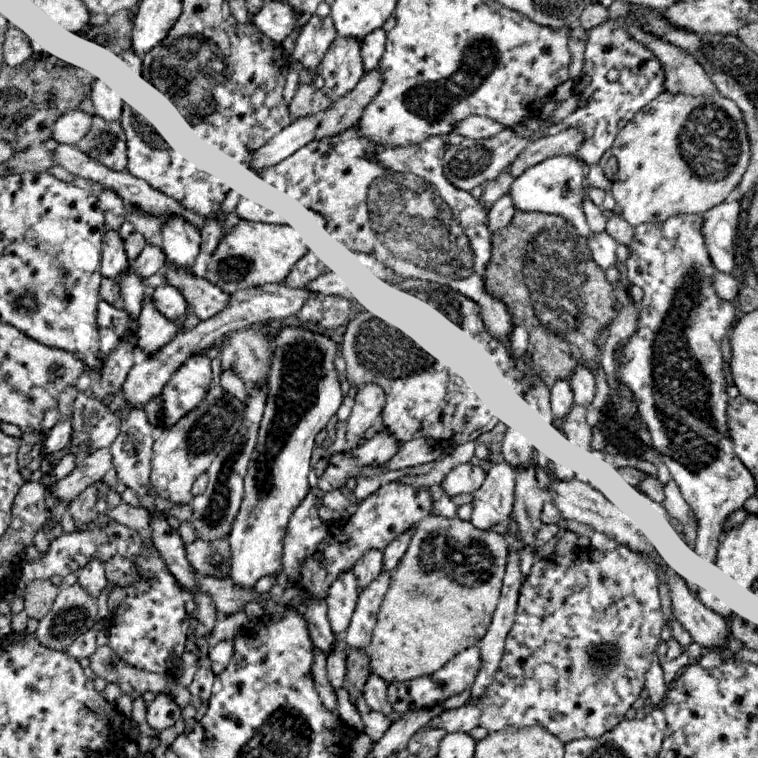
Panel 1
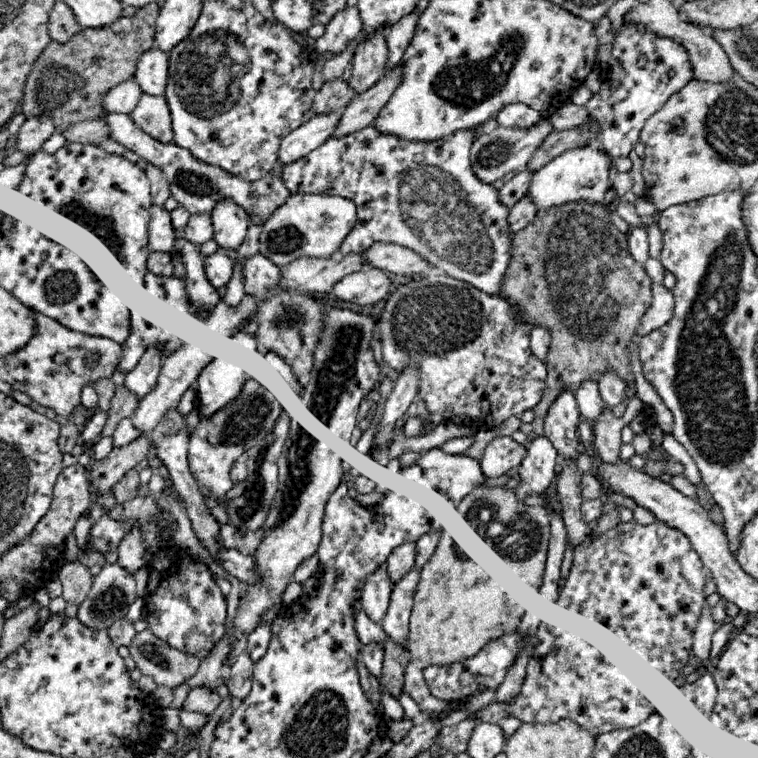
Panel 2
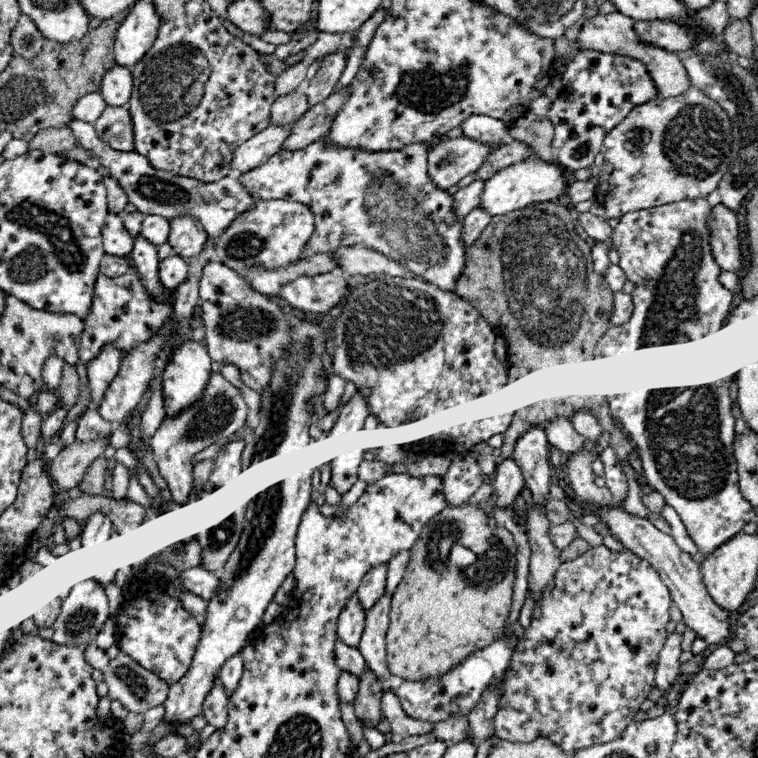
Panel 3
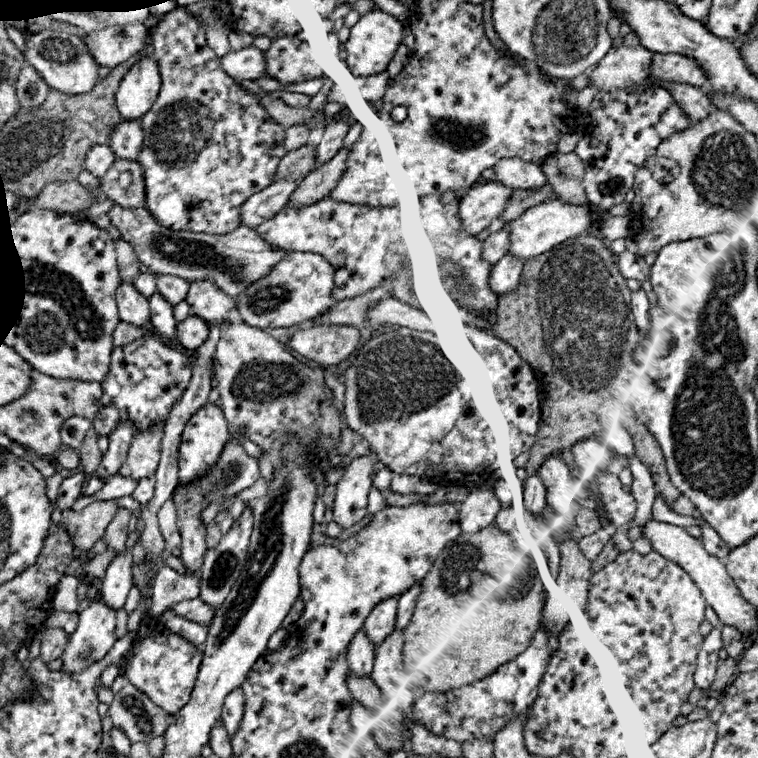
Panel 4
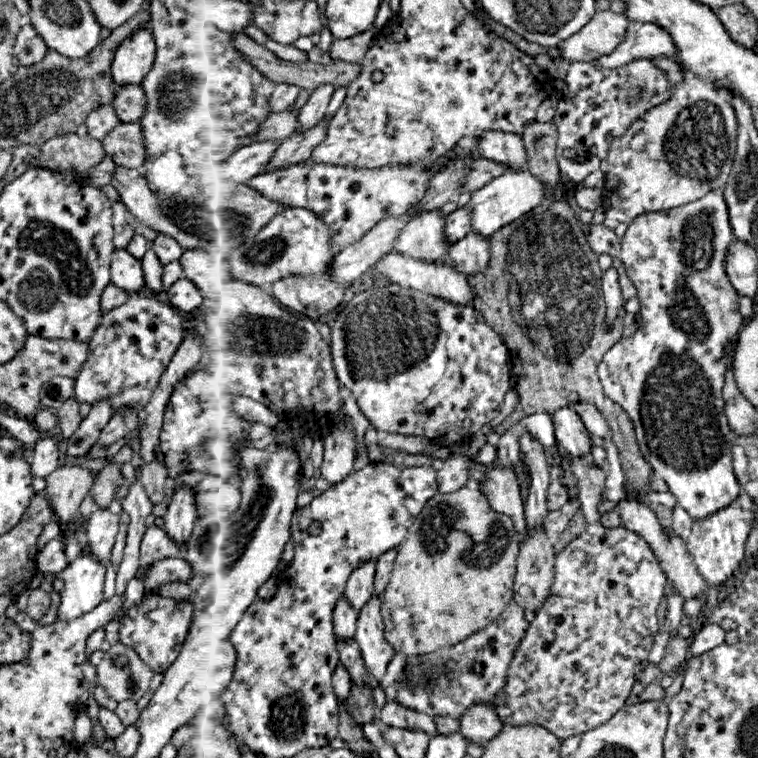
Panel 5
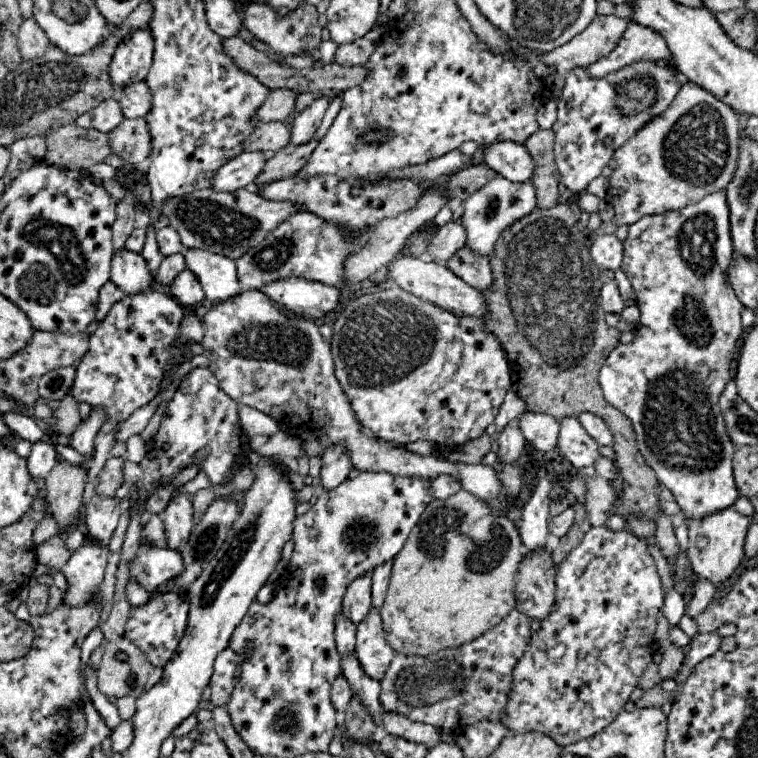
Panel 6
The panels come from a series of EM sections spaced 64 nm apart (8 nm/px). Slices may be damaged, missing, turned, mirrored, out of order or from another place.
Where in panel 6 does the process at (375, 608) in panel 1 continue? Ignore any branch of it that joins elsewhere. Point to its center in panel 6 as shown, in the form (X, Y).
(372, 650)

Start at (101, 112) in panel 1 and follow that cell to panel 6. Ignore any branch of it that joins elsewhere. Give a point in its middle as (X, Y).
(136, 101)

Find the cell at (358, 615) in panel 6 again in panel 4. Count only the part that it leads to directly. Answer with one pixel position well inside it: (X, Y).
(381, 623)

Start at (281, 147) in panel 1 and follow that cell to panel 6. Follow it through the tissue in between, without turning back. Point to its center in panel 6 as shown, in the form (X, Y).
(239, 174)

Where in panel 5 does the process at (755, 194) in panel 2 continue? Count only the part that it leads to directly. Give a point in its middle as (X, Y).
(742, 265)

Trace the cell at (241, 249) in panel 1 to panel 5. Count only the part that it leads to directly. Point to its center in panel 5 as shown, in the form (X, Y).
(296, 242)

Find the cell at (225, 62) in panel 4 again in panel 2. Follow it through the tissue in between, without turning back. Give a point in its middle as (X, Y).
(294, 11)

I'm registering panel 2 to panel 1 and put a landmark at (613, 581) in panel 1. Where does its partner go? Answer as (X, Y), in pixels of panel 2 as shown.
(655, 557)

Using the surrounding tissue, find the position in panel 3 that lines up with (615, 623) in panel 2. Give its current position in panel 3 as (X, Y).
(579, 655)

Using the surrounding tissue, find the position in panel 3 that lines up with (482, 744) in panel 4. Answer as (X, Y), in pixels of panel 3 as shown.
(455, 731)

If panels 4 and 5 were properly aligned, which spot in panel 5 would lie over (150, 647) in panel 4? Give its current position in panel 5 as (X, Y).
(139, 607)

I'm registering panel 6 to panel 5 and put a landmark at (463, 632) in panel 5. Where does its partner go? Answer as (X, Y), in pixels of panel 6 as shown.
(463, 638)

